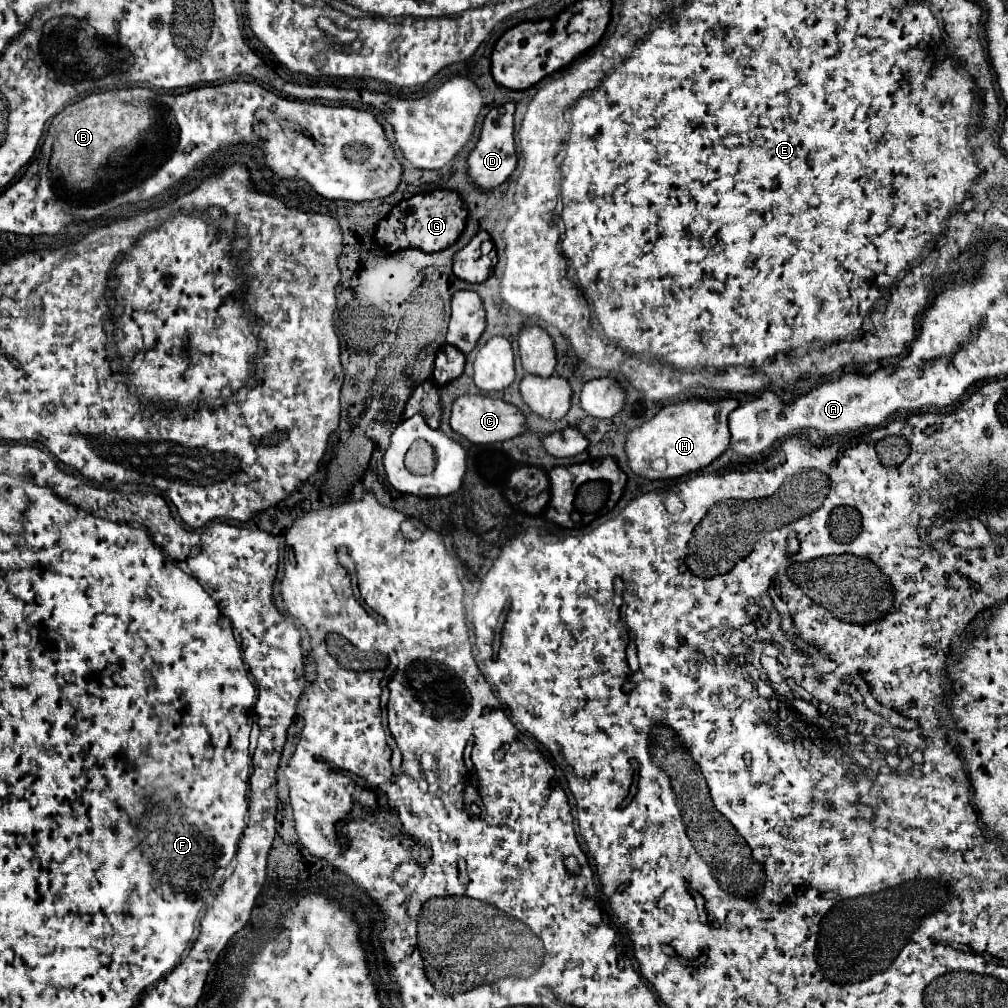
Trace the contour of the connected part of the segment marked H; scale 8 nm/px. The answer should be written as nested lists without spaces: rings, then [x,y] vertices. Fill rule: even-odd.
[[[692,398],[688,402],[668,404],[664,406],[652,420],[644,422],[640,428],[632,430],[626,440],[626,454],[630,460],[630,468],[644,478],[678,478],[688,472],[696,472],[716,460],[730,444],[728,430],[728,414],[738,408],[736,398],[726,400],[700,400]],[[656,458],[666,458],[664,470],[654,470],[652,462]]]

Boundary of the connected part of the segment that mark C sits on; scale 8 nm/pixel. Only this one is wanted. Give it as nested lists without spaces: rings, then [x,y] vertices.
[[[460,396],[454,402],[450,426],[468,438],[472,444],[494,444],[504,442],[510,438],[516,438],[526,432],[526,416],[512,404],[500,400],[500,398],[488,398],[488,396]]]

